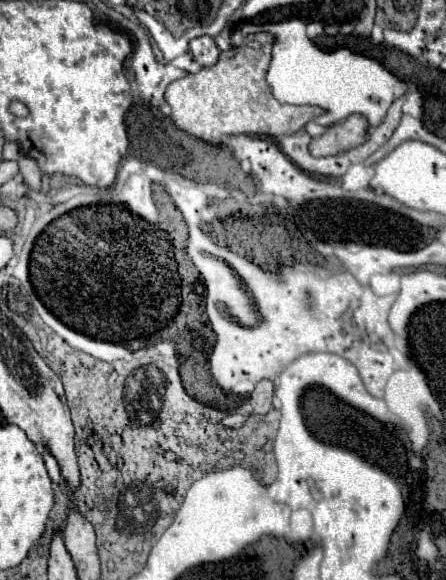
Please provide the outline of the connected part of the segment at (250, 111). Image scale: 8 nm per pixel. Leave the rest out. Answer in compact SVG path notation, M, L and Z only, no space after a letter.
M256 33L248 35L240 47L234 47L226 53L220 53L220 59L212 67L204 67L198 73L190 73L174 83L168 85L166 89L166 101L172 107L172 121L178 129L210 143L210 145L220 145L224 137L228 135L268 135L268 137L284 137L300 131L310 119L320 115L318 107L296 107L296 105L282 105L278 103L270 87L266 85L266 71L270 65L270 51L274 45L274 37L270 33Z

